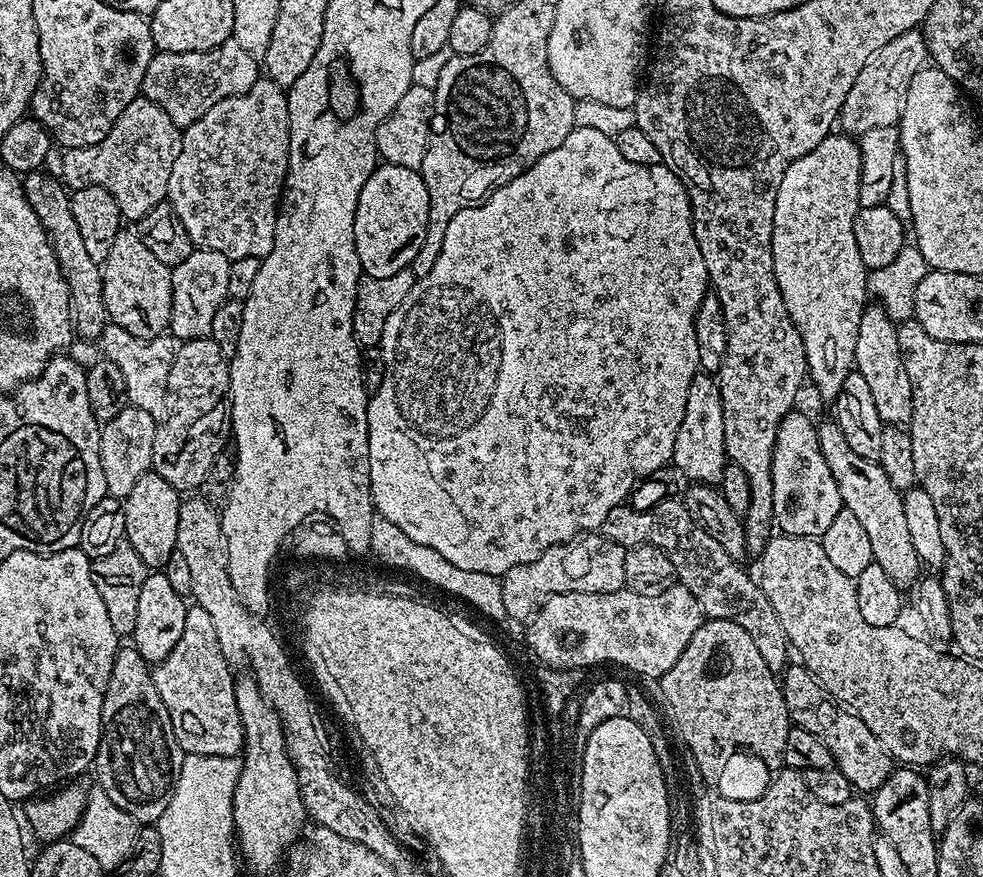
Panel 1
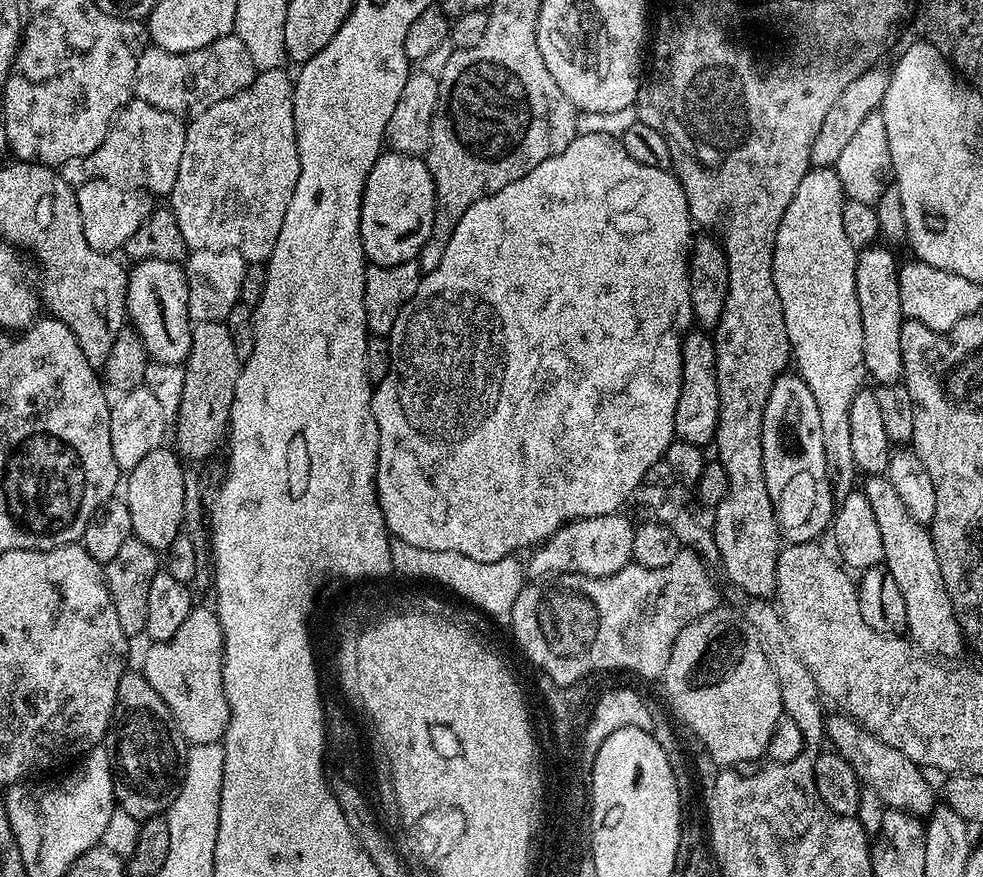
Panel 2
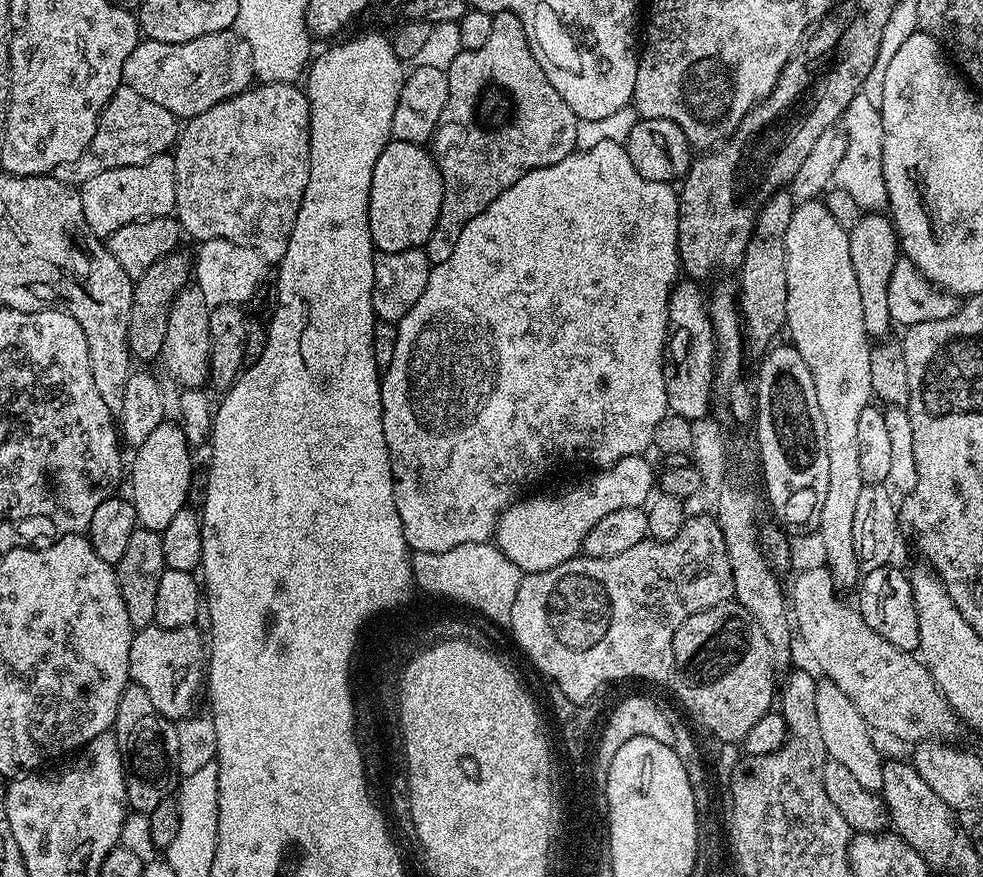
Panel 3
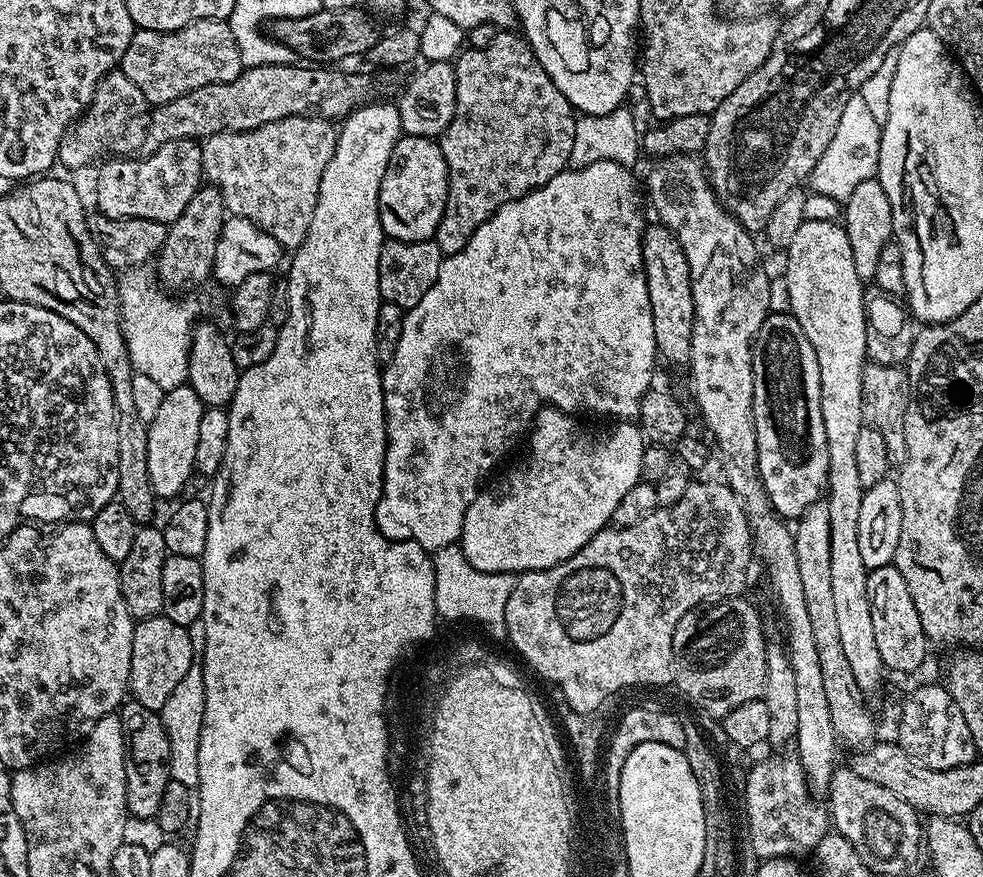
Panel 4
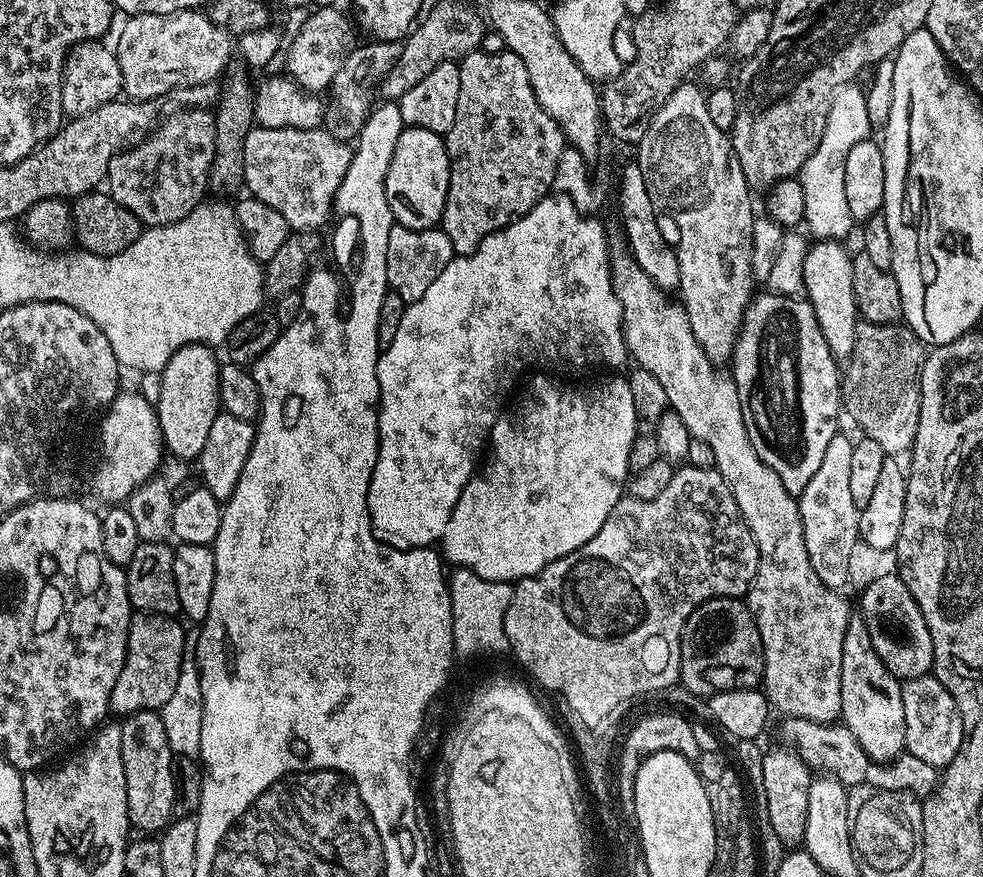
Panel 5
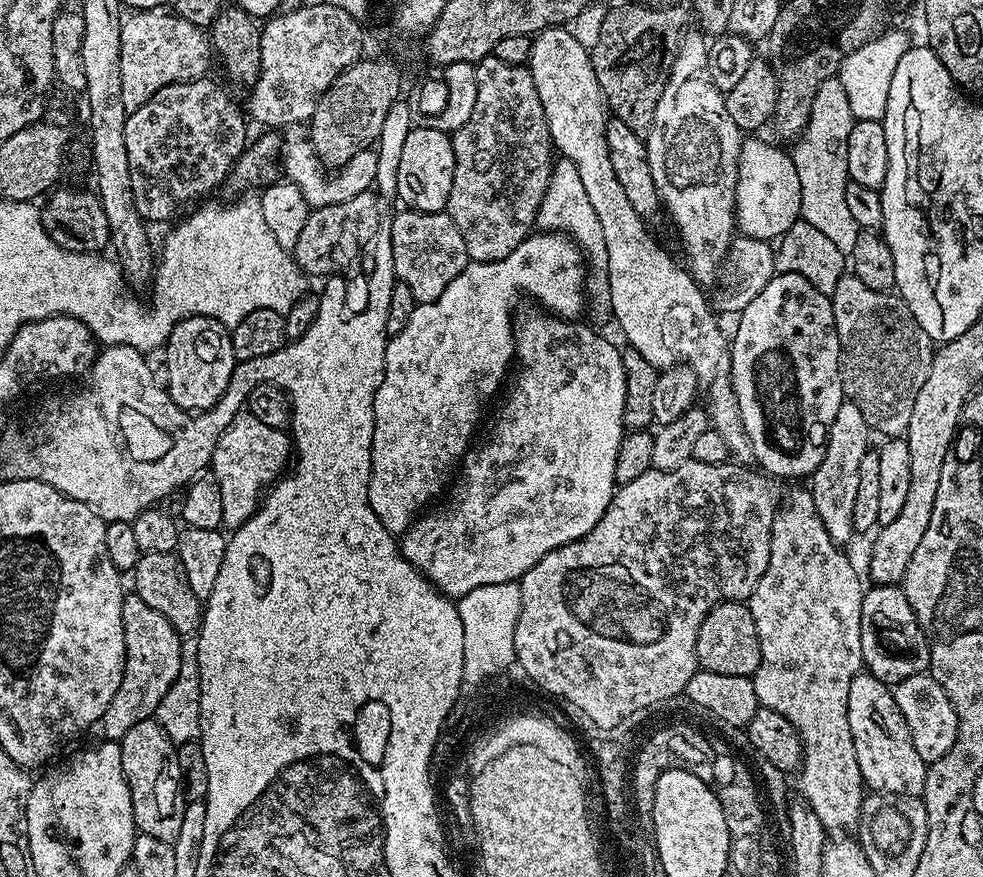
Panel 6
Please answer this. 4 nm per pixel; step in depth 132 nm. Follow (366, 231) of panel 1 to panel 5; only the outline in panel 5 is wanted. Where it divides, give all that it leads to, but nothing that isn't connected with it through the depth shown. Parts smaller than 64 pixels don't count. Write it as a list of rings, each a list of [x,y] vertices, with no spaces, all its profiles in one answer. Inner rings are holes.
[[[405,126],[398,134],[390,170],[386,170],[386,202],[395,223],[410,230],[426,230],[439,225],[448,193],[448,145],[438,132]]]

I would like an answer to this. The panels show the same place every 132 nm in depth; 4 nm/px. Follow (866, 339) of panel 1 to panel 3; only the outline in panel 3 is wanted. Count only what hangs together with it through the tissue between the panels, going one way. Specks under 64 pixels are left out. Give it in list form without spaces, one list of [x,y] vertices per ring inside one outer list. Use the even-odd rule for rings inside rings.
[[[870,212],[861,215],[858,226],[848,229],[848,241],[850,262],[854,262],[854,278],[858,278],[858,294],[862,298],[862,322],[869,337],[887,337],[884,335],[894,328],[889,305],[890,274],[894,271],[894,262],[902,255],[896,225],[887,215]]]

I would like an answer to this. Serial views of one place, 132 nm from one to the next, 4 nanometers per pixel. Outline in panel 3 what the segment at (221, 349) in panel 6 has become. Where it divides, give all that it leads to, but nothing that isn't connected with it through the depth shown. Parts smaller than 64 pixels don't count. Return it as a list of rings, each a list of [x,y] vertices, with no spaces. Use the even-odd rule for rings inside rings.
[[[176,422],[160,424],[151,432],[150,438],[146,438],[146,442],[142,442],[135,449],[136,457],[132,460],[132,493],[130,493],[130,499],[136,511],[139,527],[162,533],[166,530],[170,518],[174,518],[174,514],[178,514],[178,510],[185,508],[188,503],[190,478],[194,469],[191,451],[193,452],[193,449],[189,445],[184,429]]]

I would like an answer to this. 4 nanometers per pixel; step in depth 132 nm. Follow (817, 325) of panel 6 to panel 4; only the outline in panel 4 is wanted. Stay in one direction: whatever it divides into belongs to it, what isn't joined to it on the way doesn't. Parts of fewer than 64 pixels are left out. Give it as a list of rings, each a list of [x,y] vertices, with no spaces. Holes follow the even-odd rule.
[[[769,311],[752,344],[752,369],[752,413],[758,442],[760,477],[777,516],[785,521],[795,522],[809,506],[821,499],[822,489],[828,482],[828,447],[826,426],[822,426],[818,358],[814,354],[814,346],[810,346],[810,338],[802,334],[802,326],[798,326],[791,311]]]

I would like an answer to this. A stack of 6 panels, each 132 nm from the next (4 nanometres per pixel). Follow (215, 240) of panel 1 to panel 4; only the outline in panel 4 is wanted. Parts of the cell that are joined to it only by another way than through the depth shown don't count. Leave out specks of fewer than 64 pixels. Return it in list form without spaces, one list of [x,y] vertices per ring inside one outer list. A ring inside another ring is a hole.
[[[291,116],[249,132],[219,132],[202,144],[203,179],[222,194],[231,215],[254,222],[270,234],[281,249],[300,247],[314,206],[322,170],[336,153],[337,125],[317,116]]]

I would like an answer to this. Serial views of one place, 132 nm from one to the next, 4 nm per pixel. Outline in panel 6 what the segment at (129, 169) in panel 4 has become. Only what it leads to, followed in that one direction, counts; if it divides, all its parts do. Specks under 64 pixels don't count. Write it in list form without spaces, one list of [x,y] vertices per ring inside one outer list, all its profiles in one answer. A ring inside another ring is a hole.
[[[212,78],[162,86],[146,106],[128,113],[126,159],[130,162],[130,190],[134,190],[134,206],[140,217],[145,222],[168,220],[175,214],[176,204],[196,200],[218,187],[227,176],[229,179],[236,161],[250,143],[247,123],[241,105],[239,108]]]

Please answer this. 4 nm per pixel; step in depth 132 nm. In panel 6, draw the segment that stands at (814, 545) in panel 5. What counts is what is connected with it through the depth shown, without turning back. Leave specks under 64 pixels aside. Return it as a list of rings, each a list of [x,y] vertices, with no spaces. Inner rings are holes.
[[[850,402],[838,406],[838,414],[834,414],[834,422],[828,431],[826,454],[810,477],[814,510],[818,510],[822,526],[826,526],[826,534],[830,534],[832,541],[841,546],[847,545],[847,540],[856,532],[854,498],[858,495],[858,474],[862,458],[870,451],[868,436],[870,437],[870,429],[866,418],[862,416],[862,410]]]

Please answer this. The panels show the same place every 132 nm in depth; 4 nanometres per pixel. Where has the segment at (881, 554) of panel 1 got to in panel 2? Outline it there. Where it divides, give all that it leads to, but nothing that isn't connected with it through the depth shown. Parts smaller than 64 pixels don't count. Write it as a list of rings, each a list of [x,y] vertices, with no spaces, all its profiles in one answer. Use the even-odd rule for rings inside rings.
[[[887,475],[867,477],[863,484],[864,496],[874,510],[874,518],[878,518],[878,530],[882,530],[883,567],[894,574],[894,582],[898,582],[898,590],[906,602],[907,635],[921,652],[933,658],[958,655],[966,648],[966,641],[942,582],[942,570],[938,566],[931,531],[918,523],[910,510],[906,510],[894,486],[890,486]]]

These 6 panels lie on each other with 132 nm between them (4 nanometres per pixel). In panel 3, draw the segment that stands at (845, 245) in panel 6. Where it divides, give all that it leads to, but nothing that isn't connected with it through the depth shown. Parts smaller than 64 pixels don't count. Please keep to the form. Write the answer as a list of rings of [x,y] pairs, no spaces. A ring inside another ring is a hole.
[[[862,95],[855,96],[850,106],[841,117],[841,127],[847,138],[846,154],[842,154],[842,162],[838,162],[835,187],[850,190],[854,202],[865,213],[883,213],[888,208],[888,191],[884,185],[882,174],[882,118],[880,110],[869,103]]]

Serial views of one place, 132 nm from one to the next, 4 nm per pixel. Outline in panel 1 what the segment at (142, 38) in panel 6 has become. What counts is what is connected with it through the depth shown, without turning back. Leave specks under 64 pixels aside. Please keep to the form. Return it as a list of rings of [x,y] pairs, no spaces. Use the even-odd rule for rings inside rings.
[[[230,39],[205,52],[157,51],[150,58],[150,66],[146,66],[142,95],[162,106],[162,110],[166,110],[166,114],[170,114],[173,122],[183,130],[202,118],[210,106],[218,106],[218,102],[231,96],[246,94],[261,76],[262,68],[257,57],[246,54],[236,40]]]

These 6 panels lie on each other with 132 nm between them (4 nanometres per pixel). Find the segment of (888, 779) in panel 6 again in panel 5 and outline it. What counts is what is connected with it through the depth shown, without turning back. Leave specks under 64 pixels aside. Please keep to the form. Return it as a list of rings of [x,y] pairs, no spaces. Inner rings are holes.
[[[853,614],[848,619],[846,626],[846,638],[842,638],[842,710],[840,720],[845,728],[858,738],[858,746],[870,754],[872,760],[877,760],[879,764],[887,764],[895,756],[901,755],[905,751],[906,742],[906,710],[902,710],[902,690],[901,681],[896,679],[890,670],[878,658],[874,650],[874,642],[870,642],[870,630],[866,630],[866,622],[858,614]]]

